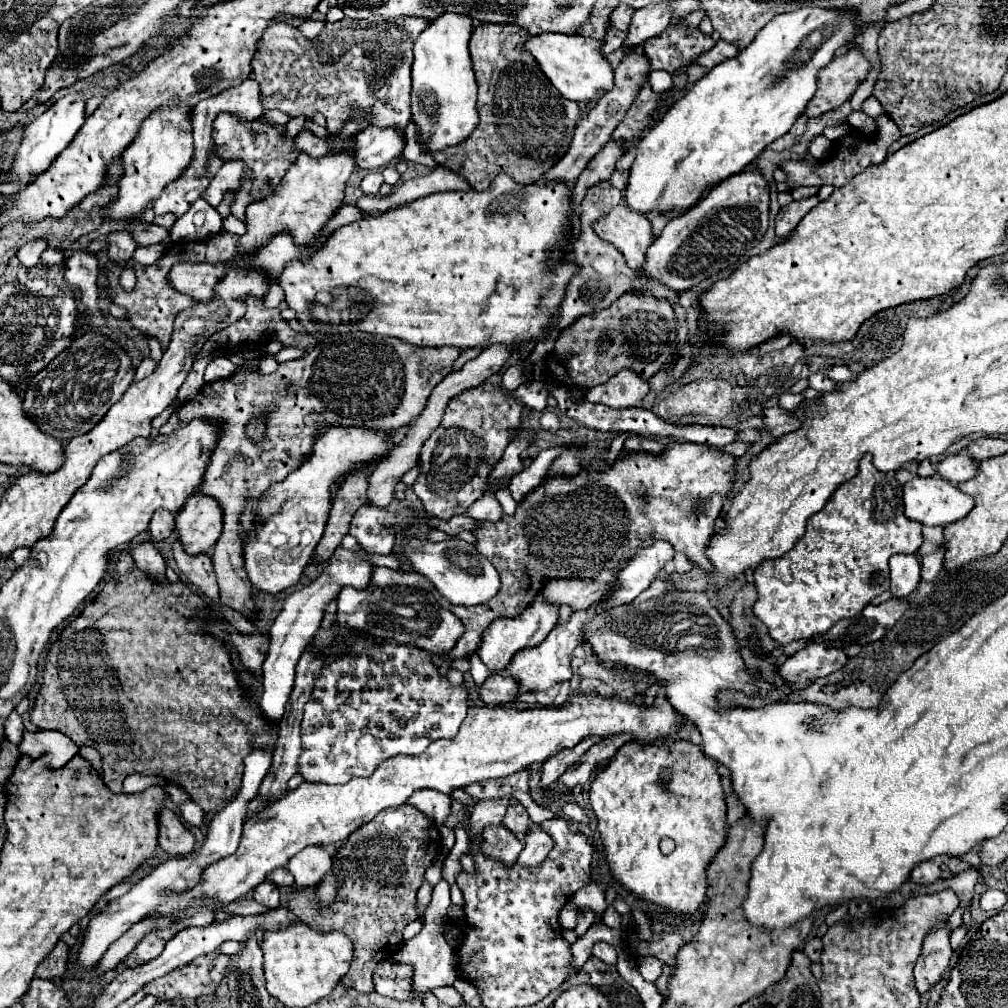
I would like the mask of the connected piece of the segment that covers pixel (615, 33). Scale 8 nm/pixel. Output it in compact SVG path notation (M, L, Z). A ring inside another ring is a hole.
M611 27L611 29L607 31L607 37L605 37L605 49L603 49L603 55L609 55L611 51L623 47L625 37L627 37L627 31L619 31L619 29Z

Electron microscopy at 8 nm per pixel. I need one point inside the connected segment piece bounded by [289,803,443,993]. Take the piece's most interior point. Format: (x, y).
(384, 861)

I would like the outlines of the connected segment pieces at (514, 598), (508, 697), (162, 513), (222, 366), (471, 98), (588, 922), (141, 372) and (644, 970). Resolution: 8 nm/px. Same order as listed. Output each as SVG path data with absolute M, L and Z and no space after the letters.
M675 441L675 443L669 443L663 453L623 453L623 451L621 451L613 463L607 463L607 461L605 461L607 453L609 453L609 449L597 451L597 455L595 455L595 459L591 461L591 465L589 465L589 467L583 467L577 475L545 477L533 491L529 491L529 493L517 503L517 511L515 511L513 515L503 515L503 517L501 517L499 521L495 521L495 523L493 523L493 521L481 521L481 523L477 525L477 529L473 531L473 535L475 535L475 547L477 547L477 551L479 551L485 559L489 559L489 561L495 565L495 569L497 569L497 573L499 573L499 577L501 577L501 589L499 589L499 593L497 593L491 601L487 601L487 603L483 603L483 605L477 605L477 607L461 607L461 605L451 605L449 601L443 601L443 607L445 607L445 609L453 611L455 615L465 615L465 635L457 641L455 649L451 649L451 651L447 653L449 659L461 659L461 657L465 657L465 655L471 657L471 655L475 653L475 649L481 645L481 637L483 637L485 629L487 629L497 617L519 617L519 615L529 607L529 601L533 601L533 597L543 589L543 585L545 585L549 579L571 579L571 577L595 579L595 577L601 573L601 569L617 569L617 565L625 559L627 553L637 551L637 549L641 549L641 547L645 547L645 545L651 545L651 543L657 541L657 539L669 541L669 543L675 547L675 551L685 551L687 557L689 557L689 561L701 565L703 569L711 569L711 565L709 565L709 561L707 561L707 557L705 557L703 551L705 551L705 543L709 541L709 537L711 537L711 533L713 533L713 529L715 529L715 521L717 521L717 517L719 517L719 513L721 513L721 497L731 491L735 457L725 455L725 453L721 453L719 449L709 449L709 447L703 447L703 445L697 445L697 443L677 443L677 441Z
M491 673L485 683L479 687L479 697L485 705L497 705L497 703L509 703L515 701L519 695L517 681L513 677L503 677L501 673Z
M157 509L149 523L149 533L151 533L153 541L167 539L171 535L171 531L173 531L173 513L165 511L165 509Z
M215 357L207 371L205 371L205 381L219 381L219 379L227 379L235 373L235 365L227 359L227 357Z
M441 13L415 41L413 53L413 91L411 113L421 139L429 149L457 145L473 133L479 123L475 109L477 83L471 69L469 39L473 33L473 17L467 13Z
M589 907L579 909L579 913L577 913L577 927L573 929L575 935L583 935L593 925L593 921L595 921L595 915L593 915L593 911Z
M149 357L147 359L143 359L141 361L141 365L137 367L137 371L135 371L135 381L141 381L141 379L145 379L147 375L151 375L153 371L155 371L155 367L157 367L157 363L155 361L151 361Z
M637 957L637 967L645 981L653 983L661 975L661 961L655 957Z

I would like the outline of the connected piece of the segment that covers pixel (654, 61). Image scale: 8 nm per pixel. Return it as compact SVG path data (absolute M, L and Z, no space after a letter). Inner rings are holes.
M683 23L669 25L661 35L645 43L645 55L649 57L651 71L663 69L673 73L679 67L687 67L699 53L709 51L715 45L711 35L701 29L689 29Z

